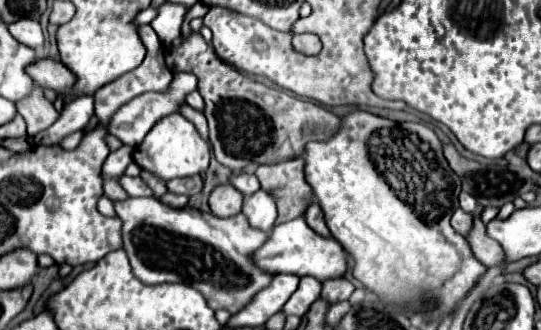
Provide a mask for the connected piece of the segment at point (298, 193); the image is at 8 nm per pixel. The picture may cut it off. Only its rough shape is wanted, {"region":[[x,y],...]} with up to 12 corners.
{"region":[[304,160],[256,168],[260,188],[278,192],[278,224],[300,216],[312,188]]}

